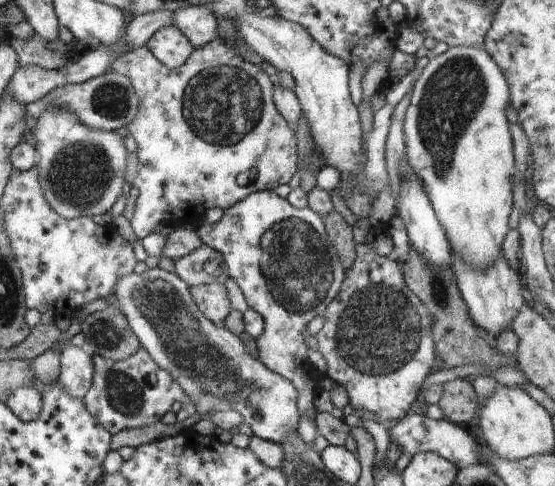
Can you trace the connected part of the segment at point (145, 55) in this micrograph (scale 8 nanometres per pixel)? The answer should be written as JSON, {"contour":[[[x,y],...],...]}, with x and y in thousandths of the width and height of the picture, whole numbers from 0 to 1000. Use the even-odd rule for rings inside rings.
{"contour":[[[386,80],[378,84],[371,97],[359,97],[350,101],[342,109],[342,117],[335,123],[332,134],[319,138],[317,142],[301,140],[299,134],[292,134],[281,117],[270,109],[270,103],[263,93],[252,99],[234,103],[231,109],[216,111],[202,130],[198,138],[200,146],[214,150],[227,158],[241,187],[245,187],[245,200],[252,204],[252,216],[249,216],[249,233],[245,241],[238,245],[238,253],[231,257],[231,270],[234,278],[241,282],[249,311],[249,360],[241,368],[240,381],[249,385],[250,401],[241,422],[240,447],[234,453],[234,463],[241,471],[241,479],[249,492],[259,492],[263,484],[272,481],[288,459],[303,461],[312,469],[324,469],[337,461],[350,461],[357,465],[369,453],[369,442],[375,432],[393,426],[393,430],[411,430],[423,418],[436,414],[441,405],[447,405],[452,397],[463,393],[492,393],[503,381],[512,377],[519,379],[523,368],[530,364],[535,352],[537,333],[537,300],[533,290],[532,270],[526,270],[515,253],[515,245],[501,233],[497,224],[492,195],[494,175],[485,154],[461,132],[454,132],[441,121],[436,121],[425,103],[409,88],[405,80]]]}

